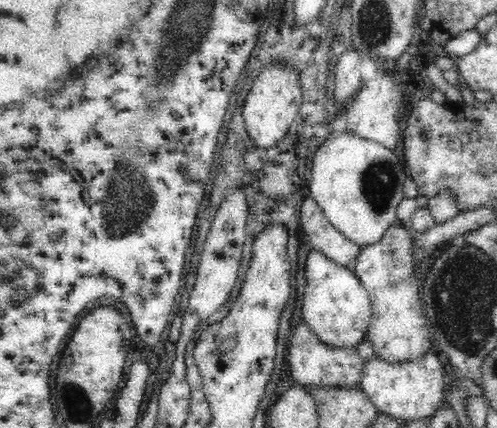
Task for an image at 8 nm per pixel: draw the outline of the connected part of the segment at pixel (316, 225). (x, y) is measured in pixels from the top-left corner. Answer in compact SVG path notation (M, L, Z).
M313 197L304 199L300 223L308 237L308 247L320 251L340 265L348 265L348 261L355 259L362 249L330 223Z

